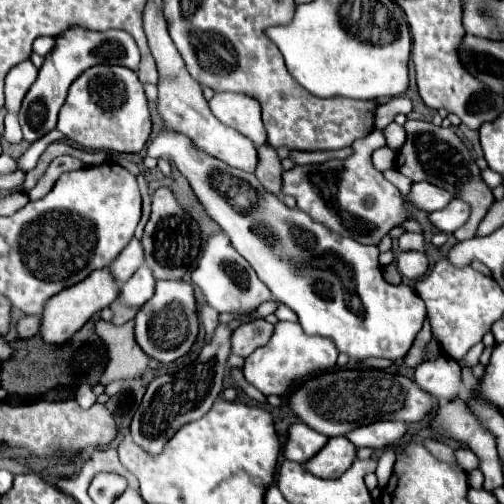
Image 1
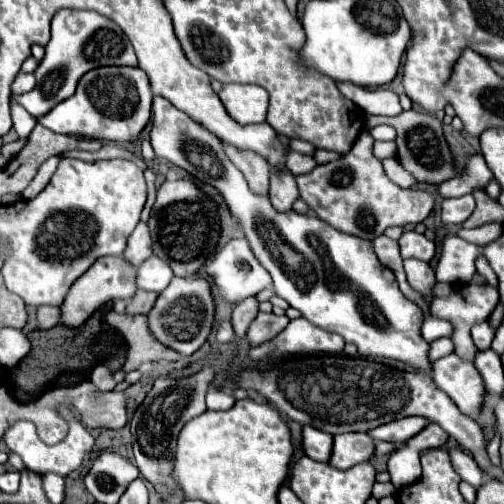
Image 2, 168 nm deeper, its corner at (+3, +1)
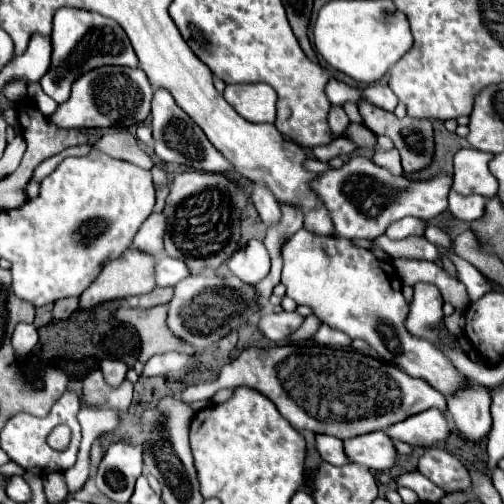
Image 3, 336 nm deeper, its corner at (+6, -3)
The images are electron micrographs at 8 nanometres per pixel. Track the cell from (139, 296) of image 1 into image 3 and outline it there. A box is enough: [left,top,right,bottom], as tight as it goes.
[155,256,189,288]

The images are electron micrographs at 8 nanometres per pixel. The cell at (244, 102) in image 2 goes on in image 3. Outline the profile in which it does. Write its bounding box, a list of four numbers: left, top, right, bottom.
[223,84,277,122]

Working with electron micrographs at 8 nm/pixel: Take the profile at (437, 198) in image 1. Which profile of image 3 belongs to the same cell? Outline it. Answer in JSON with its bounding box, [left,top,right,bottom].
[453,148,497,198]

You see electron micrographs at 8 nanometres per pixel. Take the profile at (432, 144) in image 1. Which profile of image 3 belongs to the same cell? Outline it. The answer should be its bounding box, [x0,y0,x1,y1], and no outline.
[359,102,435,174]

